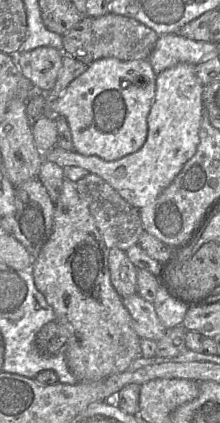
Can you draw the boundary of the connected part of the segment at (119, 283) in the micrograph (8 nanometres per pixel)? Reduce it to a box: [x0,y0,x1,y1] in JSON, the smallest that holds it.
[108,249,137,298]

